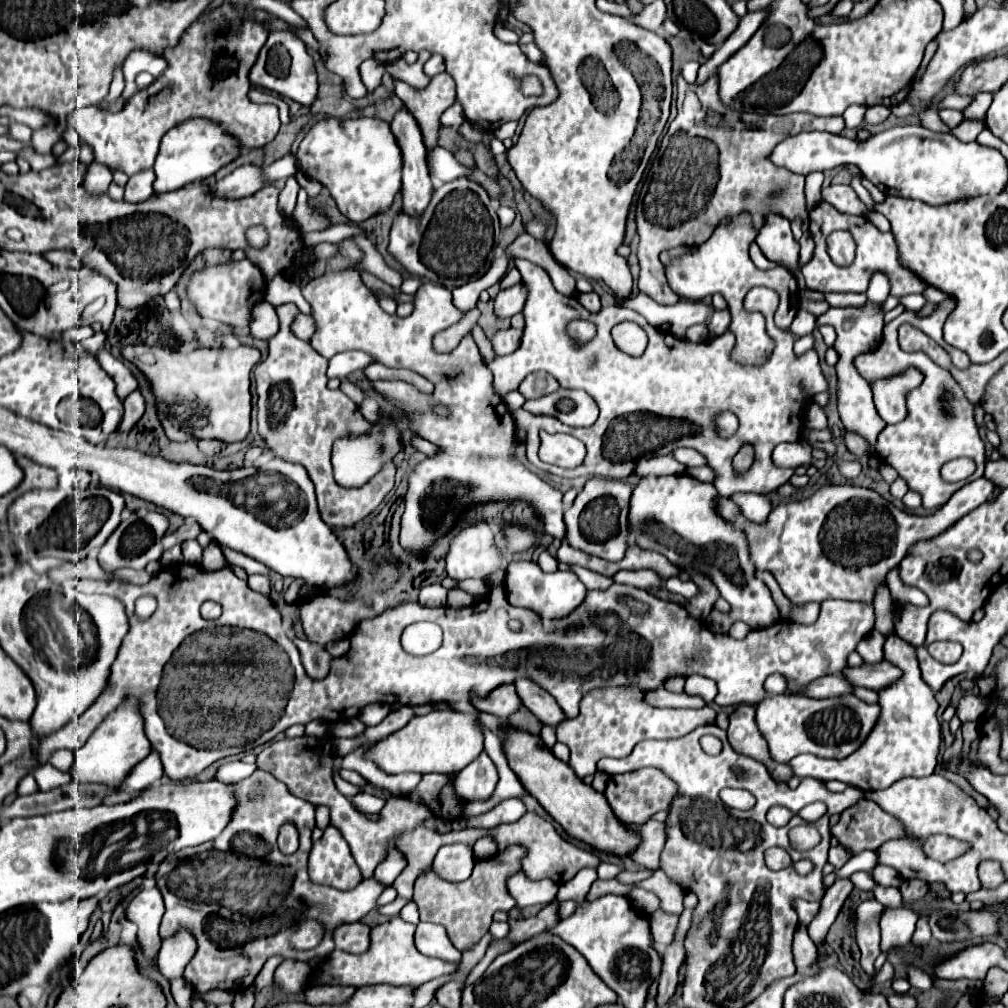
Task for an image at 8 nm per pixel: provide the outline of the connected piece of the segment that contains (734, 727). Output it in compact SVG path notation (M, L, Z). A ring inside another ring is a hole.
M739 706L737 712L729 716L727 738L736 752L759 758L759 746L765 754L765 738L755 724L755 706Z

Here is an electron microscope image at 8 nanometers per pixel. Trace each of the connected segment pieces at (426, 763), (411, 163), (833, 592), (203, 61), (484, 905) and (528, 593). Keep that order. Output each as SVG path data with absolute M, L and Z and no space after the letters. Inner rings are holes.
M433 710L425 716L413 716L407 726L375 742L367 756L387 774L419 772L419 774L457 774L483 752L483 734L477 728L473 712Z
M401 106L391 120L391 130L403 152L403 210L409 214L421 214L429 196L433 194L433 184L427 174L425 164L425 144L421 128L413 114Z
M977 478L959 488L947 504L929 516L909 514L881 498L875 490L849 484L825 484L809 498L783 502L761 524L747 520L731 498L717 500L717 512L725 520L741 524L749 540L753 566L771 572L783 594L795 604L829 598L873 604L877 586L887 584L887 574L899 568L911 546L943 534L957 520L987 502L993 490L991 480Z
M221 6L199 22L191 24L175 48L165 52L169 68L147 88L145 94L135 94L121 112L103 112L95 106L79 108L69 114L69 124L93 148L95 160L109 164L111 170L123 168L133 176L151 168L159 150L159 142L167 130L189 118L209 118L225 124L235 134L243 148L261 148L269 144L281 122L277 106L253 104L247 98L251 88L249 68L257 60L257 52L267 40L263 24L243 20L233 6Z
M509 846L505 852L497 854L493 868L489 868L489 862L479 862L479 864L475 864L473 874L465 882L457 882L457 884L437 878L437 874L433 874L427 868L417 878L415 894L413 894L413 902L419 906L421 922L437 922L437 924L445 926L449 940L453 942L453 946L459 952L473 948L487 934L493 914L497 910L511 910L515 906L515 900L509 896L509 892L505 888L505 880L513 872L521 870L519 860L523 854L525 854L525 850L521 846Z
M511 562L503 588L507 592L507 600L513 606L525 606L529 610L535 610L535 614L541 614L541 618L549 620L567 618L585 600L587 594L587 588L573 572L557 570L553 574L545 574L537 562Z

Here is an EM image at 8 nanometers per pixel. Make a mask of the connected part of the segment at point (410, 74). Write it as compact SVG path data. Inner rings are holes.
M421 52L419 60L417 60L415 64L411 64L411 66L405 64L403 60L395 60L393 64L387 64L385 70L391 72L395 78L407 82L411 88L421 90L421 88L425 88L425 84L429 82L429 76L423 74L423 64L425 64L425 60L427 60L429 56L431 56L429 52Z

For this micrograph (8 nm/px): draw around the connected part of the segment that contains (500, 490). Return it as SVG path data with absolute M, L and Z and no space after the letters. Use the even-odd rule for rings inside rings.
M325 272L325 276L321 278L313 278L309 280L303 288L301 288L305 300L311 304L313 308L313 318L317 324L317 332L311 338L311 346L325 358L333 358L335 352L347 352L347 350L361 350L367 352L373 362L379 362L383 366L389 368L407 368L407 370L415 370L423 376L427 376L433 384L435 384L435 392L433 394L423 394L419 392L415 386L405 384L405 382L387 382L387 380L375 380L371 382L371 388L381 394L385 400L391 402L391 408L397 412L397 416L401 416L401 420L405 420L409 424L409 428L429 440L431 444L437 446L437 452L429 458L425 458L423 462L419 462L415 466L415 470L409 476L409 488L407 492L429 492L429 484L437 484L437 480L457 480L457 484L473 484L473 496L477 496L477 500L481 500L481 504L491 504L491 502L527 502L533 510L537 520L541 522L543 530L553 536L563 540L565 538L565 524L563 524L563 494L555 488L551 488L547 482L543 482L539 476L535 476L533 472L529 472L517 458L515 458L515 448L519 444L517 440L517 430L515 430L515 420L507 408L507 404L503 402L501 396L495 394L493 390L493 374L489 372L485 360L479 354L479 348L473 340L471 334L467 334L461 344L451 352L451 354L437 354L433 350L433 334L447 330L449 326L457 324L463 318L463 312L459 308L455 308L451 292L441 286L441 284L423 284L417 290L415 296L415 310L411 316L407 318L399 318L399 316L391 316L387 314L377 298L371 294L371 290L363 284L359 272ZM437 406L445 406L447 414L437 414L433 408Z

